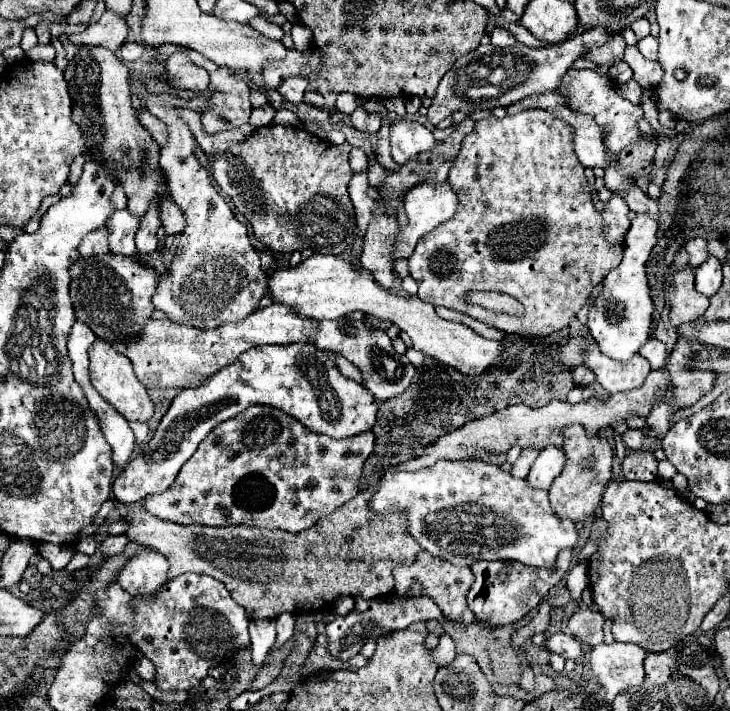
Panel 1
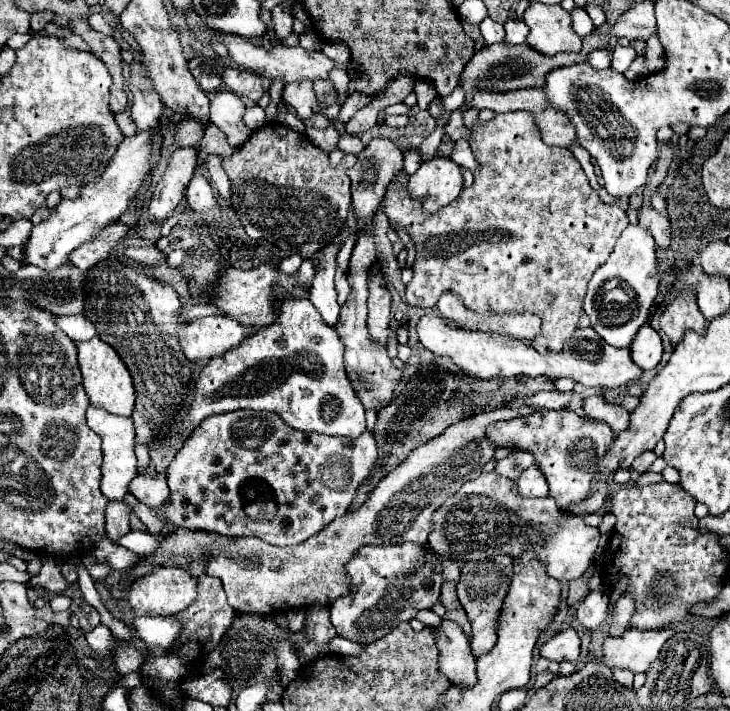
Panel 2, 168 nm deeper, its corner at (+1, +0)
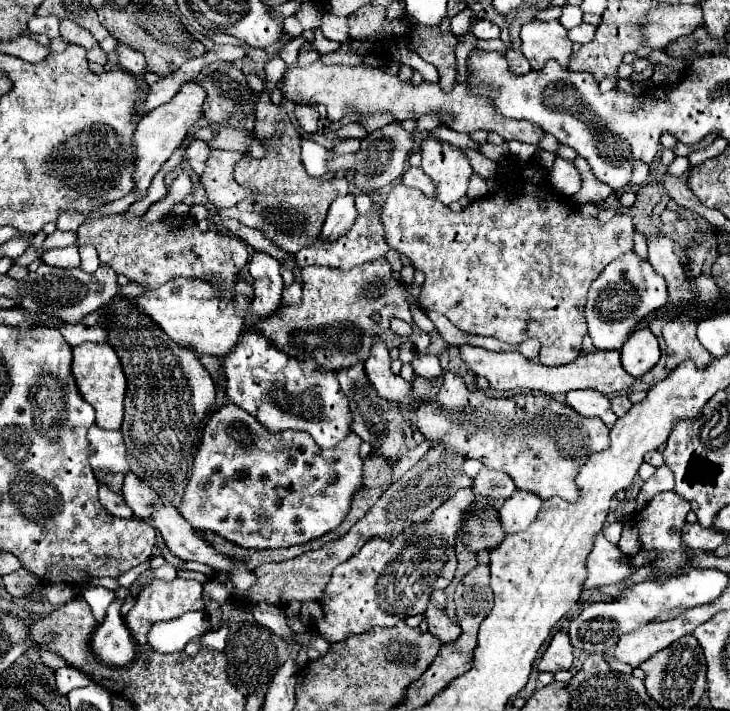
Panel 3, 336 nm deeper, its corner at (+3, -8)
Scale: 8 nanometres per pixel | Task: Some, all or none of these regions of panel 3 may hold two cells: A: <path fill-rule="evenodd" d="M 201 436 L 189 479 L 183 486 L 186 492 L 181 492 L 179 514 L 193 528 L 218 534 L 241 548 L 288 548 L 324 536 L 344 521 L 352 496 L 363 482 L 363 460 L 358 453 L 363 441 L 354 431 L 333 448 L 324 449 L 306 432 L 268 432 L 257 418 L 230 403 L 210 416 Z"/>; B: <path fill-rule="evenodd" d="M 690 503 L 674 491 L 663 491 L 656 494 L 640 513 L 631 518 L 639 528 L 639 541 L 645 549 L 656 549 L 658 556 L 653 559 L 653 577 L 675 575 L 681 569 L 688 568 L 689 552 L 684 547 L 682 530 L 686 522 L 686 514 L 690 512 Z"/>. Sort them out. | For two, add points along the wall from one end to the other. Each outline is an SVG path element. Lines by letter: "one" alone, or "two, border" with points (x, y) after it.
A: one
B: one

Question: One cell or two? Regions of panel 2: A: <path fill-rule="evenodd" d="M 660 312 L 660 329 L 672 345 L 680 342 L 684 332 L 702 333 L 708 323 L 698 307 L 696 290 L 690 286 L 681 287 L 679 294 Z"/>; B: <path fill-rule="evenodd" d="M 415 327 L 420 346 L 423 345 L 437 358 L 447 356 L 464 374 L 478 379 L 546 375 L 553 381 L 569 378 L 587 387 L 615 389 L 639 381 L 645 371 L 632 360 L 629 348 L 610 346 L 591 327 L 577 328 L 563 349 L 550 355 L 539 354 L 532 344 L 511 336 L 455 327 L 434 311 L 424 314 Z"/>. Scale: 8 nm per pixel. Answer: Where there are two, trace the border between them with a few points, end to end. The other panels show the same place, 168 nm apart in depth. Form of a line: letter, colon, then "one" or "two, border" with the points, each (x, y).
A: one
B: one

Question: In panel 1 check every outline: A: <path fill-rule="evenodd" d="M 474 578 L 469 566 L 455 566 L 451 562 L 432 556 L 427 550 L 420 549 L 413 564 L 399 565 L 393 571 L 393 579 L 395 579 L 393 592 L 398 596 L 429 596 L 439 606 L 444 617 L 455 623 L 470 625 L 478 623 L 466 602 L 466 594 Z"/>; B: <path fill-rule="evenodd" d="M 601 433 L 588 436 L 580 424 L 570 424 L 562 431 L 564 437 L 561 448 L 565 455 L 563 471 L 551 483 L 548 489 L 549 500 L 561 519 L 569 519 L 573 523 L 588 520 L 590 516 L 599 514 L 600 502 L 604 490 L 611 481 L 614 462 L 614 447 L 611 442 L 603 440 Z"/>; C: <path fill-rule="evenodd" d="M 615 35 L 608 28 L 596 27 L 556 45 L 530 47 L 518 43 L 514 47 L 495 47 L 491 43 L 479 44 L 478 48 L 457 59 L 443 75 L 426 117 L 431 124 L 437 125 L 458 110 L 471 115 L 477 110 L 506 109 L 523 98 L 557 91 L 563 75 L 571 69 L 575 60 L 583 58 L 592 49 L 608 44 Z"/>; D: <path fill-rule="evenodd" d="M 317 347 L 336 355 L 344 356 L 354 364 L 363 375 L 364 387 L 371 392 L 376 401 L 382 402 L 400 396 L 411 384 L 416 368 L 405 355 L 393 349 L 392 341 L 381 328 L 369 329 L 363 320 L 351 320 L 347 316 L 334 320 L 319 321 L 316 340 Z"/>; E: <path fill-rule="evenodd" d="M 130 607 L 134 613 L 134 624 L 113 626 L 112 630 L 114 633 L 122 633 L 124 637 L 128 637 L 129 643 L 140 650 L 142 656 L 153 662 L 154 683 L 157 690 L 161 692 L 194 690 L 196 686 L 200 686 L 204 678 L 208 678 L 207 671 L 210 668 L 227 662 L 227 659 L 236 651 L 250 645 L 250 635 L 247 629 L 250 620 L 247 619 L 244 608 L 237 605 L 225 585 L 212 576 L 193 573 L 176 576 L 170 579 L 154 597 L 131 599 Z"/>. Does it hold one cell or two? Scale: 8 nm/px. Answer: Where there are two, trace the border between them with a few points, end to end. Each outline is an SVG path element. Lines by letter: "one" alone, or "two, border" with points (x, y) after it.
A: one
B: one
C: one
D: one
E: one

